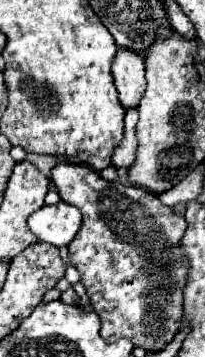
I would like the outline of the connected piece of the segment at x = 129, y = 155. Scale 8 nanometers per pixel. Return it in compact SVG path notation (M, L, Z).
M137 109L127 111L125 115L125 137L117 145L117 151L113 151L111 165L117 169L129 169L131 163L135 161L135 149L137 149L137 137L135 137L135 125L137 125L139 113Z

